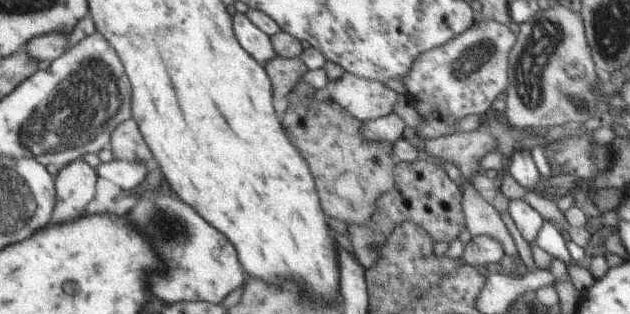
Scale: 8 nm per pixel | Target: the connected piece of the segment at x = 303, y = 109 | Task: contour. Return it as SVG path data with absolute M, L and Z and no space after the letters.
M297 82L287 99L289 105L283 127L315 175L315 185L325 215L329 213L345 223L351 219L355 226L366 225L377 211L376 199L394 188L396 161L391 155L391 143L387 140L366 140L362 134L361 120L343 113L337 105L330 104L324 90L317 90L306 82Z

